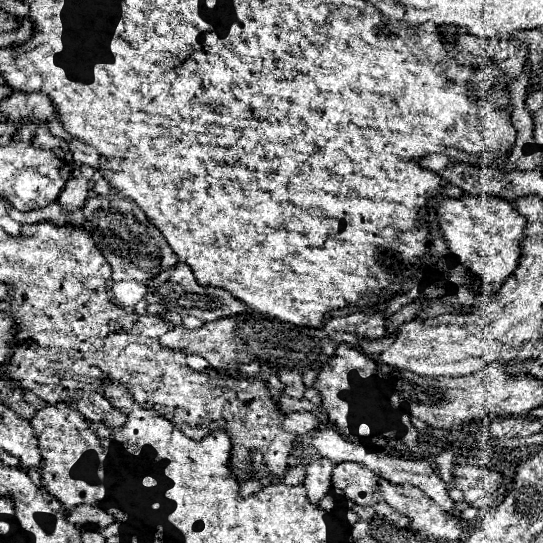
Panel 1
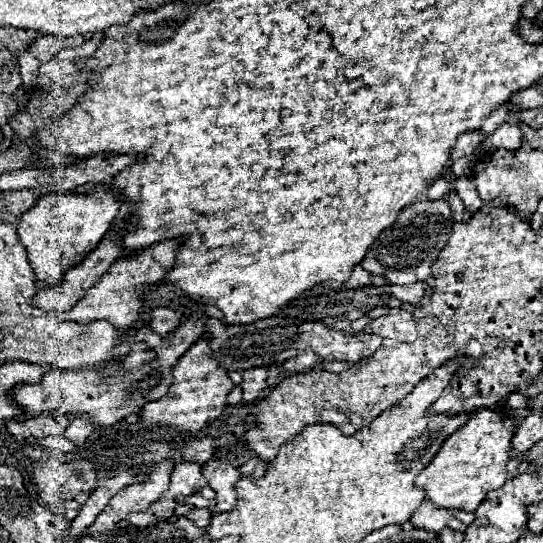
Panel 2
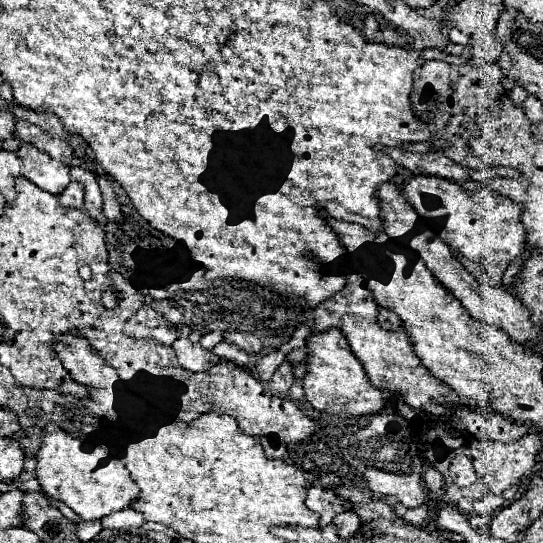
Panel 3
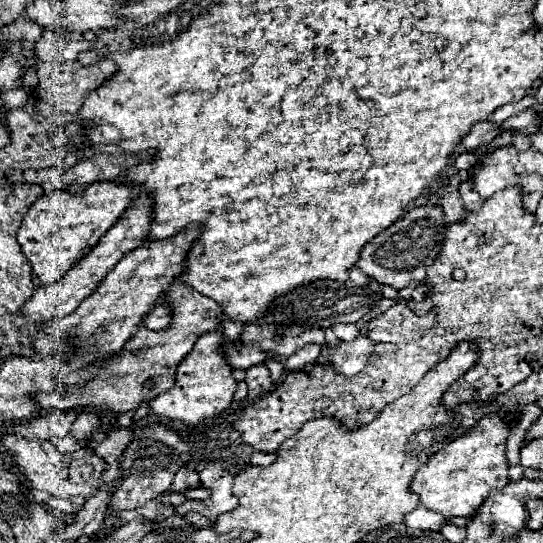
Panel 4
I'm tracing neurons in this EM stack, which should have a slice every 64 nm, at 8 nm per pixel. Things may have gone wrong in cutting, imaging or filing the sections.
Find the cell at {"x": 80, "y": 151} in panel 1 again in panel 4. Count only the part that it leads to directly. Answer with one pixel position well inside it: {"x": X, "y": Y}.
{"x": 483, "y": 132}

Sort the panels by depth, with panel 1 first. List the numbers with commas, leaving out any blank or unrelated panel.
1, 2, 4, 3

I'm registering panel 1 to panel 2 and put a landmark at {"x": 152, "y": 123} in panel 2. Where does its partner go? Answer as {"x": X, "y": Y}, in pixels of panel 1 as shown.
{"x": 390, "y": 123}

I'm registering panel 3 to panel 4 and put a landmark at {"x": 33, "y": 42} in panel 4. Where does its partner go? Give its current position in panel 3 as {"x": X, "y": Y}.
{"x": 509, "y": 42}

